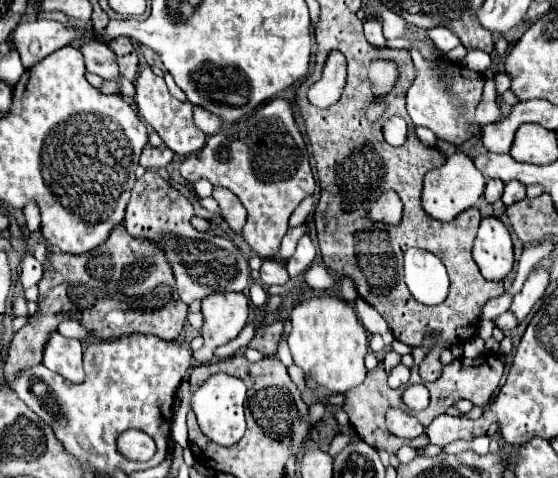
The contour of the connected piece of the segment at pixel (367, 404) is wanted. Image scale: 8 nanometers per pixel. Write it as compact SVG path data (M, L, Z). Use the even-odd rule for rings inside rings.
M380 362L373 371L367 373L365 383L361 383L359 387L353 387L351 391L345 393L347 401L345 401L343 409L347 411L349 421L353 423L355 431L361 435L361 439L367 441L369 445L373 445L375 449L387 449L389 453L397 453L397 449L399 449L401 445L425 447L425 445L429 443L429 439L427 439L425 433L423 433L421 437L415 437L415 439L399 439L399 437L395 437L393 433L387 431L387 425L385 425L385 413L387 413L387 409L391 409L391 407L397 407L397 409L406 408L406 406L401 403L403 389L391 389L387 384L387 377L384 365Z

